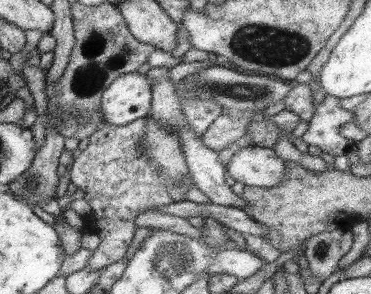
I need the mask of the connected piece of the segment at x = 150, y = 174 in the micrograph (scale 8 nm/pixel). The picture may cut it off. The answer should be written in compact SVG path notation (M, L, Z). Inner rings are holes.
M145 118L133 120L125 126L99 124L89 136L85 150L73 160L69 176L71 184L81 192L81 200L89 204L89 214L83 216L85 232L99 238L99 246L91 252L83 272L101 272L105 266L121 260L135 236L135 216L145 210L155 210L171 202L181 202L179 190L165 182L151 164L139 158L137 138L145 130Z

